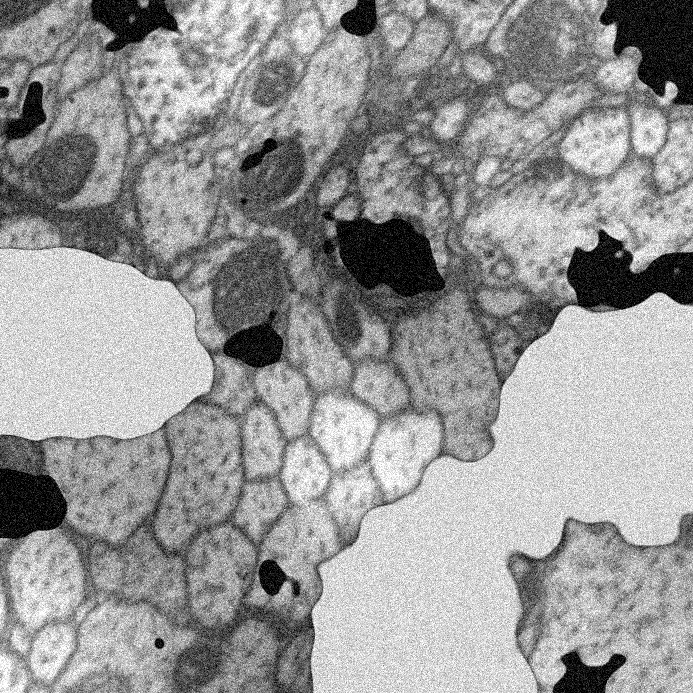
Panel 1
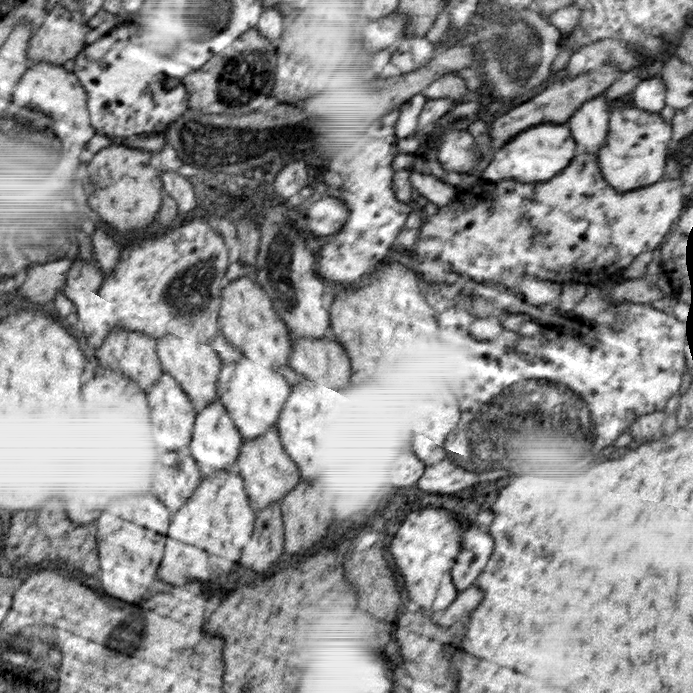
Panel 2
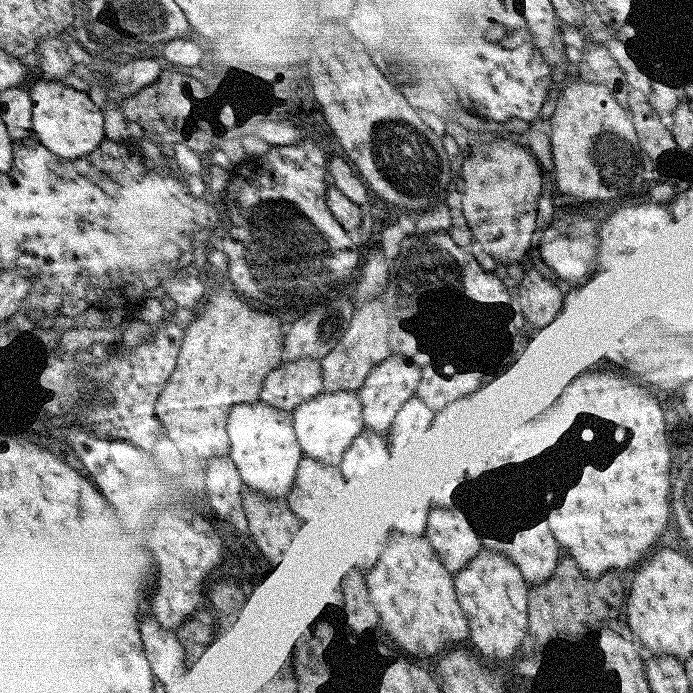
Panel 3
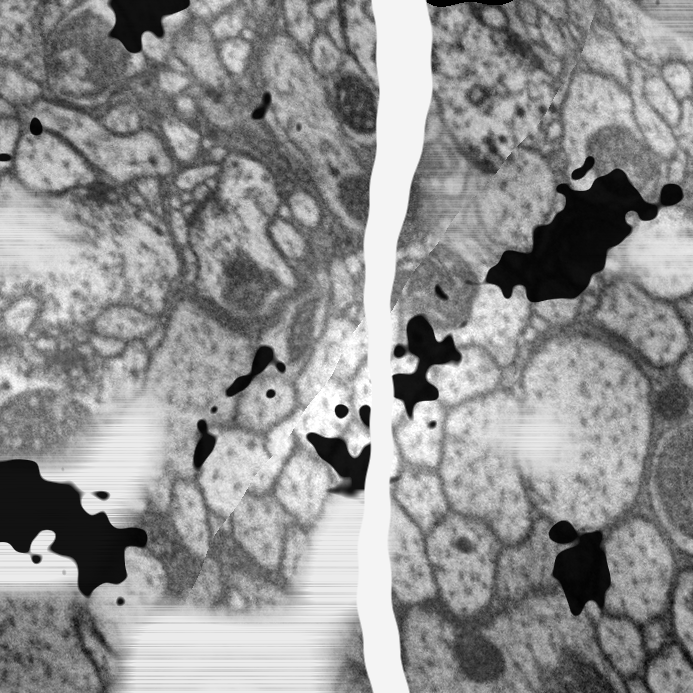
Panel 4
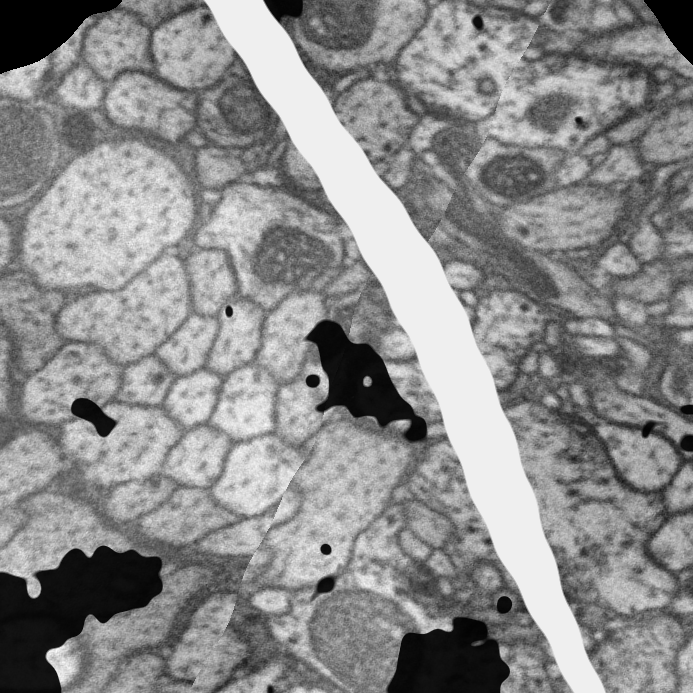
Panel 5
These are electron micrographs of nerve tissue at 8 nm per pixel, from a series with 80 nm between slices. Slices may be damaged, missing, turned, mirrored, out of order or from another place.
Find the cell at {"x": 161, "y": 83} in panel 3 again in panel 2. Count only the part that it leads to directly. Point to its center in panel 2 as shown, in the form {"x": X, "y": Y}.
{"x": 564, "y": 93}

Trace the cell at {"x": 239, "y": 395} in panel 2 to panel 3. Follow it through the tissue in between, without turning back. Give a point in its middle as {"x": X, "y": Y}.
{"x": 326, "y": 425}

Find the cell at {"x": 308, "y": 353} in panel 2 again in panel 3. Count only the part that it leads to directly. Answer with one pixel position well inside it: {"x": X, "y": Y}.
{"x": 299, "y": 381}

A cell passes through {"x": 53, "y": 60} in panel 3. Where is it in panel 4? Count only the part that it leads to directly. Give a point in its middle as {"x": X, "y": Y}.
{"x": 11, "y": 84}

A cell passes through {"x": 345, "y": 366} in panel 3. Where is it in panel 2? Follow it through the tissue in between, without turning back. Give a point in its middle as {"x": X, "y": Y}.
{"x": 246, "y": 317}

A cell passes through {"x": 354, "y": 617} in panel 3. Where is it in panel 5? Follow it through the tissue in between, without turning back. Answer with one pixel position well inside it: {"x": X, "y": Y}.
{"x": 126, "y": 503}

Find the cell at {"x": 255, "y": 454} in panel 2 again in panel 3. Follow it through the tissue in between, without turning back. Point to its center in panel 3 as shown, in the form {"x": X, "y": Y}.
{"x": 319, "y": 492}

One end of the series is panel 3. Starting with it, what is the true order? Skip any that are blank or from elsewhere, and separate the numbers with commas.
3, 1, 4, 5, 2

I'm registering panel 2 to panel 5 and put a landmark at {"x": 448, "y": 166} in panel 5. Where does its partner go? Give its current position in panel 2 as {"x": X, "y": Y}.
{"x": 209, "y": 162}

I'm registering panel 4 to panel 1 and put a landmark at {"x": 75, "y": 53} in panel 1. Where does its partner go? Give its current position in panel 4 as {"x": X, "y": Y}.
{"x": 616, "y": 56}

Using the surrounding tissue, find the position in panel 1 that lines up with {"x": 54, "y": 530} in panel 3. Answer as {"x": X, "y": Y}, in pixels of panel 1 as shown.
{"x": 617, "y": 550}

